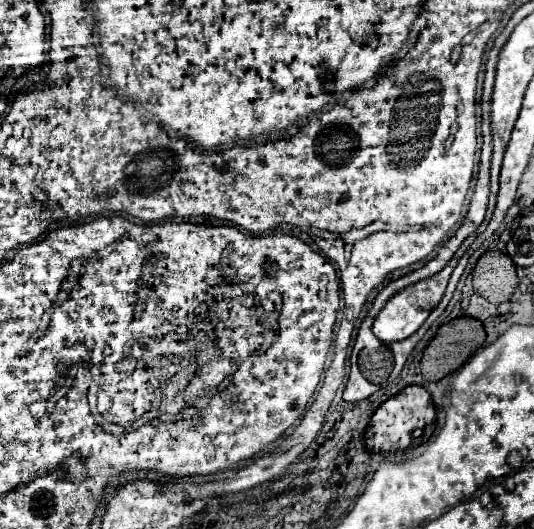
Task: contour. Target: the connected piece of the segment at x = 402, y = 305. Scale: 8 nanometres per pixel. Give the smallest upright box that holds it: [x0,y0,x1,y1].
[372,238,474,344]

